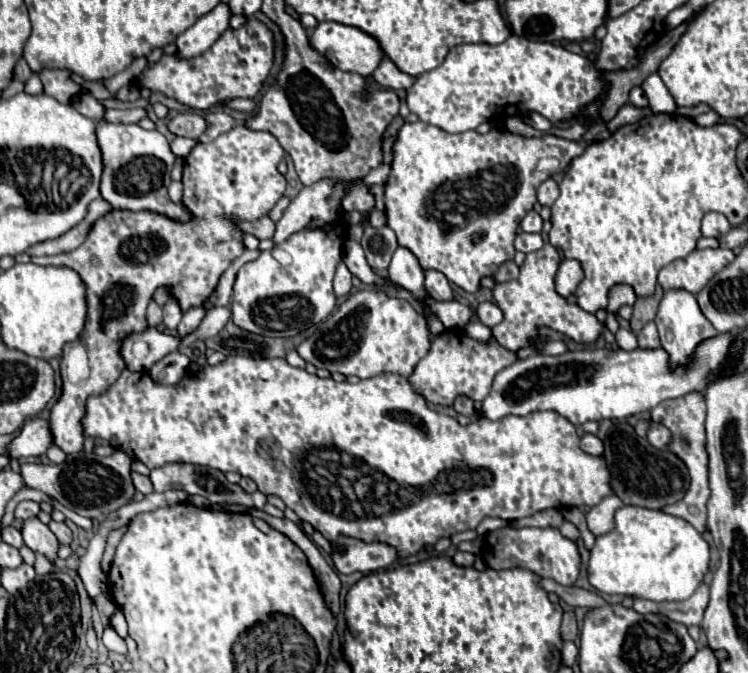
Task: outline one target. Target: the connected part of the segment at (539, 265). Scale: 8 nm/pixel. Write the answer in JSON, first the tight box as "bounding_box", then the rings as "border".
{"bounding_box":[492,244,602,352],"border":[[[544,244],[540,250],[526,254],[524,264],[520,266],[520,276],[516,280],[496,284],[494,300],[504,312],[502,326],[498,324],[492,328],[492,336],[498,340],[498,344],[516,352],[524,348],[532,336],[538,334],[538,326],[552,328],[582,344],[590,344],[600,336],[602,324],[598,322],[598,318],[578,308],[578,304],[568,304],[554,290],[554,276],[558,272],[558,266],[560,266],[558,250],[552,244]]]}

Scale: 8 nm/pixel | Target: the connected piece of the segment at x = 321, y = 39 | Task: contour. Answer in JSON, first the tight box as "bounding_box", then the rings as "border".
{"bounding_box":[308,22,382,76],"border":[[[320,22],[312,34],[308,36],[310,40],[310,46],[320,54],[324,56],[330,64],[334,64],[336,68],[344,70],[344,72],[356,72],[360,76],[370,76],[372,70],[378,66],[378,62],[382,60],[382,50],[378,46],[378,42],[368,36],[366,32],[354,28],[354,26],[344,26],[344,24],[338,24],[338,22]]]}

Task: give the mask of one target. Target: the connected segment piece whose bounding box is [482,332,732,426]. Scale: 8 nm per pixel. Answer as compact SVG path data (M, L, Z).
M730 332L704 340L694 354L694 362L688 368L676 370L668 368L668 354L662 348L636 348L630 352L612 352L602 348L564 352L560 356L532 354L498 372L490 394L482 402L482 414L490 420L500 420L510 414L526 416L538 410L554 410L574 426L588 420L600 422L606 418L614 420L642 414L658 406L662 400L678 398L692 390L704 390L708 386L710 372L724 362L730 340Z

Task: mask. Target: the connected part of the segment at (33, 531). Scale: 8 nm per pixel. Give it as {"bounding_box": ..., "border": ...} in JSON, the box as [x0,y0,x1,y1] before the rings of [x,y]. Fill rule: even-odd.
{"bounding_box":[22,518,58,562],"border":[[[30,518],[24,522],[22,526],[22,536],[24,536],[24,544],[36,552],[46,556],[50,562],[58,560],[58,538],[54,536],[54,532],[50,532],[50,528],[46,524],[42,524],[38,518]]]}

